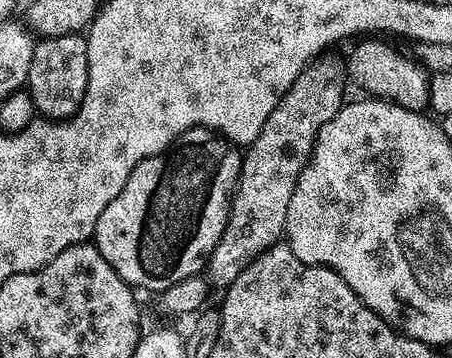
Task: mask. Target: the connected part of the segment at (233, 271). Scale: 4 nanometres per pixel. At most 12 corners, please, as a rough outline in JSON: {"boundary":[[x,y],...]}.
{"boundary":[[345,58],[302,70],[243,154],[208,257],[227,287],[284,237],[318,131],[346,103]]}

